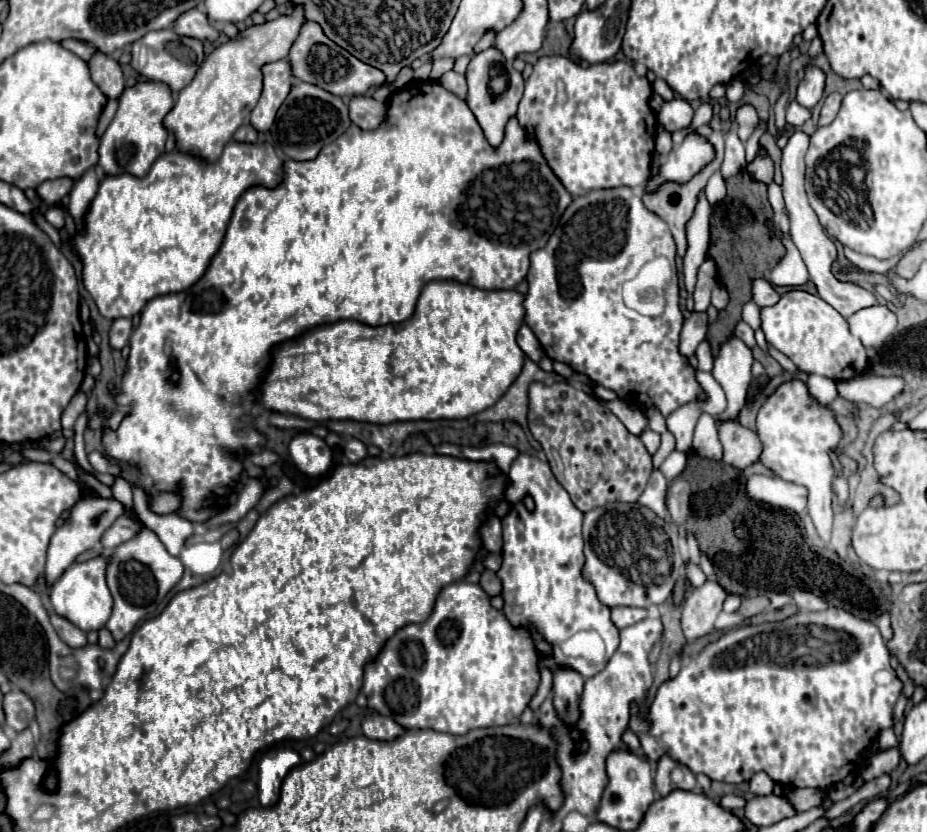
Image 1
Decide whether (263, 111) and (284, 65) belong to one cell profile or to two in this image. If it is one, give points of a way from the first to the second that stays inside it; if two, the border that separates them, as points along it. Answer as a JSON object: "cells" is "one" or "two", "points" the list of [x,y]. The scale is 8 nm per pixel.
{"cells":"one","points":[[268,106],[268,90],[273,74]]}

